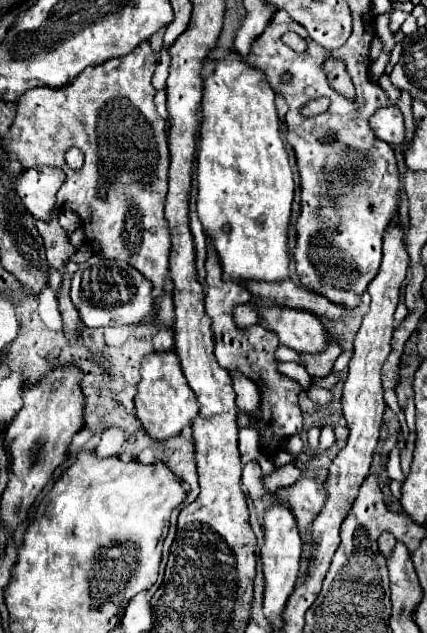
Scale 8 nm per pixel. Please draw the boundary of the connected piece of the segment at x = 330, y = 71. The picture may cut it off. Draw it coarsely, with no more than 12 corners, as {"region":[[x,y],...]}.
{"region":[[342,60],[324,64],[330,86],[355,100],[355,88]]}

